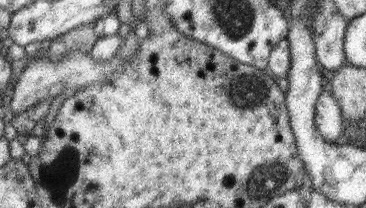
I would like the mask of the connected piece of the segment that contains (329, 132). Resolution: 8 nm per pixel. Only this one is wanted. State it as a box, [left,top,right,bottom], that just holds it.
[315,92,345,144]

